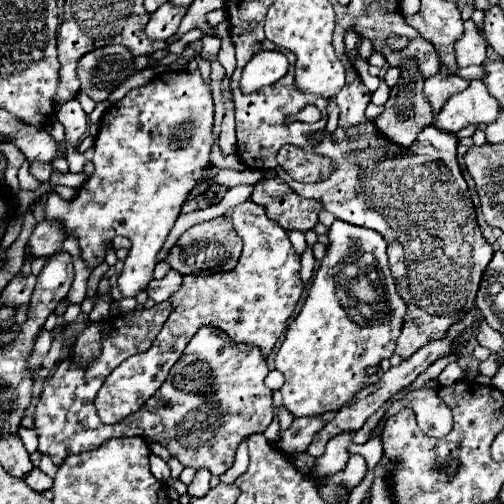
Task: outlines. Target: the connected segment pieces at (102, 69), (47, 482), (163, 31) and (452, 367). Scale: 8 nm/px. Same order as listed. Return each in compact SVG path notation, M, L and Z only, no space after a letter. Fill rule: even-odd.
M104 46L84 54L76 70L80 92L88 94L94 102L106 100L134 72L134 56L122 46Z
M34 466L32 472L28 472L28 476L24 476L24 482L28 482L28 486L36 492L42 492L42 490L48 490L52 486L52 478L46 476L38 466Z
M162 4L154 14L150 14L150 20L146 24L146 36L152 40L168 40L176 34L178 24L182 16L186 14L186 8L174 6L174 4Z
M457 363L449 364L439 375L438 381L441 386L448 386L462 380L464 371Z

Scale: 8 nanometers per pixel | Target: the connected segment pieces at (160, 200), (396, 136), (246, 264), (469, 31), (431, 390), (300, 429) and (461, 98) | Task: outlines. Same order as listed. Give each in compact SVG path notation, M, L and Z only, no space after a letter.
M186 70L162 72L158 74L158 78L152 78L146 86L130 90L122 100L118 100L104 112L100 120L100 132L94 142L92 162L96 170L82 184L76 198L66 202L56 192L48 194L46 218L60 220L66 228L66 234L78 236L82 258L90 266L100 264L100 260L104 258L104 244L110 242L114 236L120 234L132 242L128 256L124 260L122 274L118 276L118 288L124 298L136 296L154 278L152 274L156 266L156 256L164 246L164 240L180 214L180 206L184 204L192 188L212 178L206 172L206 168L210 168L212 124L214 124L214 102L200 72L194 74Z
M404 60L404 64L400 66L400 80L398 80L398 84L390 90L390 98L388 98L388 102L386 102L384 112L374 120L376 128L378 128L388 140L392 140L392 142L396 142L396 144L400 144L400 146L404 146L404 148L408 148L408 146L416 140L416 134L418 134L424 126L432 124L432 118L434 118L432 108L430 108L428 100L426 100L424 94L422 94L422 84L424 84L424 78L420 76L420 70L416 68L416 60Z
M252 200L230 208L224 218L232 220L234 232L244 242L236 268L232 268L232 272L206 276L182 276L182 286L170 296L170 318L152 348L130 356L104 380L96 396L96 410L104 424L116 424L128 418L162 386L170 368L178 362L184 346L200 326L216 326L234 342L258 346L264 356L270 354L286 330L286 320L294 314L294 306L304 288L300 278L300 254L290 244L286 230L268 218L264 208Z
M471 20L464 22L464 36L456 42L456 62L460 68L472 64L484 64L486 60L486 40L476 30L476 24Z
M426 382L416 390L404 392L398 400L394 400L386 408L386 414L382 416L382 420L404 408L414 410L420 430L432 438L442 438L452 430L452 412L440 400L438 386L428 386L428 382Z
M310 416L310 418L294 418L292 426L282 434L278 446L280 450L284 450L286 454L298 454L298 452L306 452L308 444L312 442L314 434L324 426L324 422L318 416Z
M472 80L470 88L448 98L438 112L434 126L446 132L458 132L468 124L488 124L498 116L500 104L488 92L482 80Z

